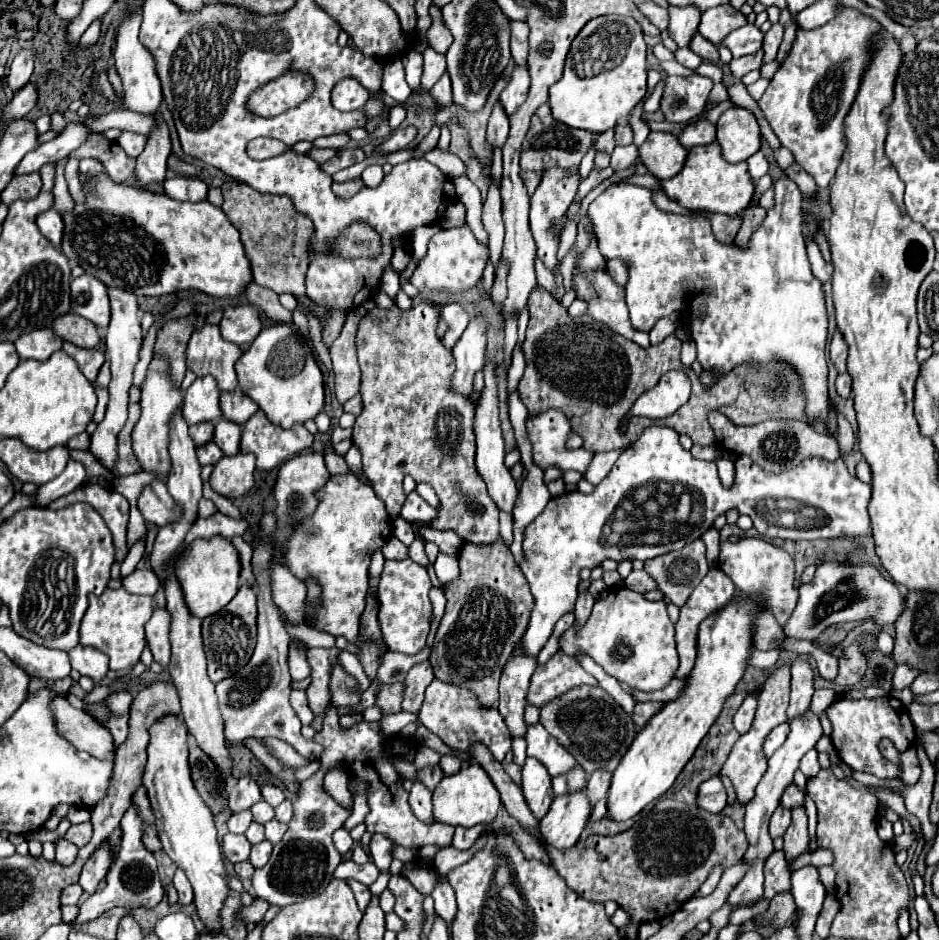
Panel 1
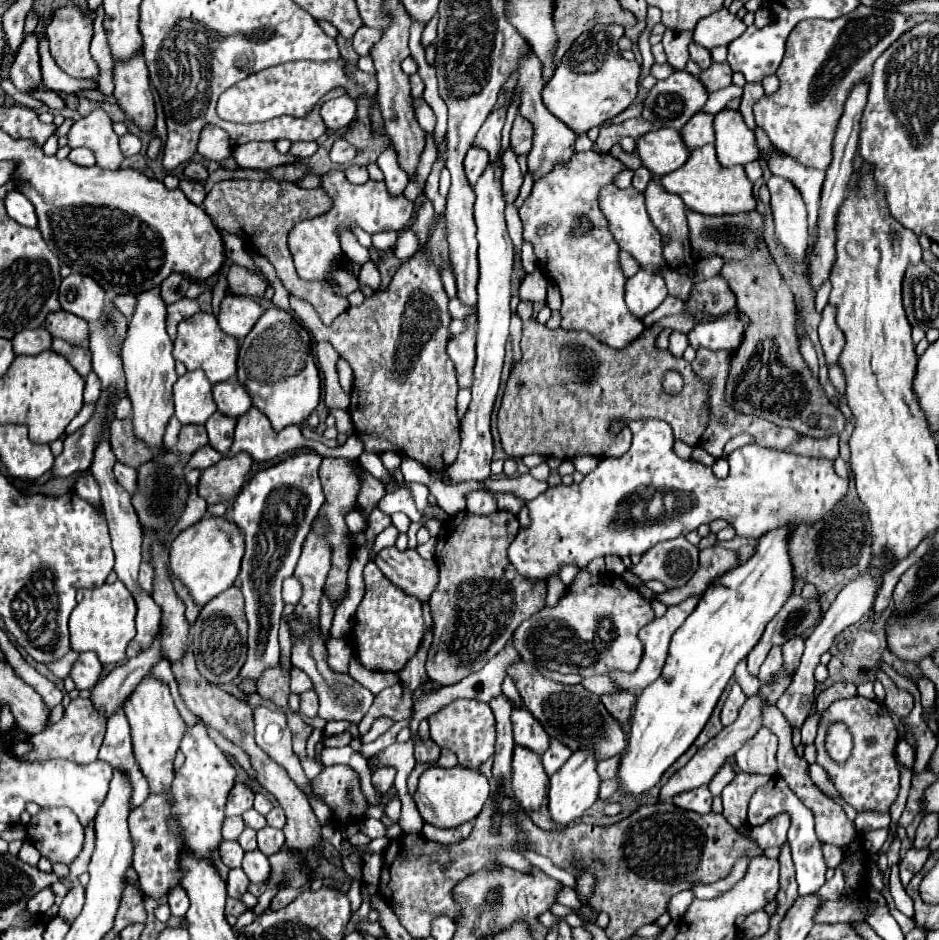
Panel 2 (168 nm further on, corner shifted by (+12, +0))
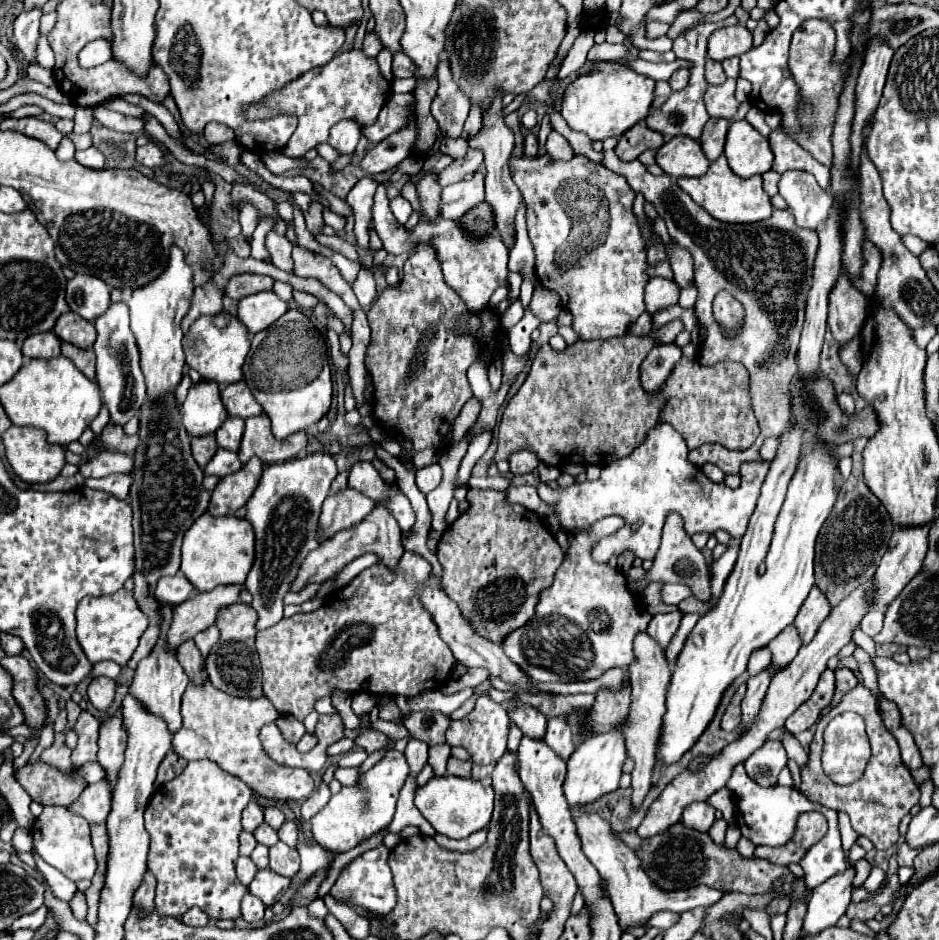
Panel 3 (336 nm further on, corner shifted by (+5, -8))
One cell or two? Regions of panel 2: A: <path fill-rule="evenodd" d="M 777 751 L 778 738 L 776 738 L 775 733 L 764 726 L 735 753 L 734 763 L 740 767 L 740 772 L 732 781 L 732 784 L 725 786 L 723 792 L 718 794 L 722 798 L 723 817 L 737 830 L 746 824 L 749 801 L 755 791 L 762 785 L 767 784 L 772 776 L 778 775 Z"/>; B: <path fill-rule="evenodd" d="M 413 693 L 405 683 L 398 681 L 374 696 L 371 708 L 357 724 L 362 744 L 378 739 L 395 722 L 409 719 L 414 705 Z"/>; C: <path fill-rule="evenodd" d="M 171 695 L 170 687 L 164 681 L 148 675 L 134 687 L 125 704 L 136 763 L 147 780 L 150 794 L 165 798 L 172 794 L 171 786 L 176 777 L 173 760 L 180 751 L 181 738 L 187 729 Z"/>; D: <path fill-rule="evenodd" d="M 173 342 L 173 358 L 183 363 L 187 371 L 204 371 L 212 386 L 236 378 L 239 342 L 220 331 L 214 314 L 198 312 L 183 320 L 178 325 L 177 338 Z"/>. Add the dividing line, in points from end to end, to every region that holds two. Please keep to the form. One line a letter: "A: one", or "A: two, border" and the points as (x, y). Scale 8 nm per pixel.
A: two, border (740, 772), (769, 774), (771, 776)
B: two, border (394, 722), (389, 717), (379, 716), (361, 736)
C: one
D: one

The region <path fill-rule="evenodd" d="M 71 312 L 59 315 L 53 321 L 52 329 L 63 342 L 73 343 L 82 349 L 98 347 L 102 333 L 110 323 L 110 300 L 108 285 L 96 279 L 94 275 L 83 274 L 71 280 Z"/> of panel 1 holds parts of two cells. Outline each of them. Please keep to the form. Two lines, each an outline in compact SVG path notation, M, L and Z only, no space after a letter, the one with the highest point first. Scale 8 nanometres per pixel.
M83 274L71 280L71 312L88 319L104 332L110 323L108 285L94 275Z
M73 312L59 315L53 321L52 329L63 342L73 343L82 349L98 347L102 337L101 331L94 323Z

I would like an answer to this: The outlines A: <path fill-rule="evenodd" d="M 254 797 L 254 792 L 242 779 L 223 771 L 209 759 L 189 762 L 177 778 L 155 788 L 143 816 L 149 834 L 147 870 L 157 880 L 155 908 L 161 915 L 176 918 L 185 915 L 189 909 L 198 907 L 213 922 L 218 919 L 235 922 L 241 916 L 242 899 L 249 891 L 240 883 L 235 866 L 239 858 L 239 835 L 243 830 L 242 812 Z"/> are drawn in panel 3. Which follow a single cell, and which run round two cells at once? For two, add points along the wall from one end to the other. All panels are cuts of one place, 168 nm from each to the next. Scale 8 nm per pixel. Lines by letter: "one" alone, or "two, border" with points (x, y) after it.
A: one

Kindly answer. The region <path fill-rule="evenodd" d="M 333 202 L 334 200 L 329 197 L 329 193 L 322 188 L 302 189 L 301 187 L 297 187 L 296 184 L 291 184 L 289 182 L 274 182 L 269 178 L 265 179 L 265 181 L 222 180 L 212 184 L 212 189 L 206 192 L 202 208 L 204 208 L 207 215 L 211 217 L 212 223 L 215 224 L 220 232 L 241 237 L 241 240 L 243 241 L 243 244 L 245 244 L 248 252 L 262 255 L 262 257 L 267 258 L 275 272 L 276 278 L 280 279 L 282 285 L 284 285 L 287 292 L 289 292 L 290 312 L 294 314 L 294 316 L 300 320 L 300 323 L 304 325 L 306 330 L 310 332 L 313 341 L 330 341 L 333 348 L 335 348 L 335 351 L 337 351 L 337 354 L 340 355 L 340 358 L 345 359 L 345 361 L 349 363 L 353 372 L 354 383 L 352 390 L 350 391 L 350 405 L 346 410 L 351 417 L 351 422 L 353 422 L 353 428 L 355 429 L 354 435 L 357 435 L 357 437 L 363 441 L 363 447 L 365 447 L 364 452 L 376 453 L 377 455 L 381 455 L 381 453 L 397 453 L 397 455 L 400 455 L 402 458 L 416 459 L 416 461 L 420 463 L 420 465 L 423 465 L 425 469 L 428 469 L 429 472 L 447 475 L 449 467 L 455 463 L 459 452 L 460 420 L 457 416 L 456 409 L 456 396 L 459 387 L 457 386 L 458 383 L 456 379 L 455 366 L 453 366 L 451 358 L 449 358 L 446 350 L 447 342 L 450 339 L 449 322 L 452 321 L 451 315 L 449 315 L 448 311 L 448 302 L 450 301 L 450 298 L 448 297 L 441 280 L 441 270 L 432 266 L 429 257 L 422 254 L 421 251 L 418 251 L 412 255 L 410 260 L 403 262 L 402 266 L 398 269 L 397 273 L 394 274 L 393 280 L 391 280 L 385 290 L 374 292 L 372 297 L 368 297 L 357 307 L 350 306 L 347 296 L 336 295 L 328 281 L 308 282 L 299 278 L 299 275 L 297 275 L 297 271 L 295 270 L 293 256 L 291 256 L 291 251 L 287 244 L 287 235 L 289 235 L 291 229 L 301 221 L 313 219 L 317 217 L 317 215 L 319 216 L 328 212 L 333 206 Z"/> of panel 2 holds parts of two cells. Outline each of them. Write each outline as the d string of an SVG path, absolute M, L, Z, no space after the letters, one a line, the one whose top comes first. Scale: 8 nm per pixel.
M269 178L265 181L222 180L212 184L212 189L206 192L202 208L220 232L241 237L248 252L267 258L276 278L280 279L289 295L311 304L321 322L328 326L350 307L347 296L336 295L328 281L308 282L299 278L287 244L287 235L301 221L328 212L333 202L329 193L322 188L302 189L296 184L274 182Z
M418 251L412 255L410 260L404 261L397 273L394 274L393 280L389 283L385 290L378 290L374 292L372 297L368 297L357 307L350 306L347 310L343 311L331 325L326 326L321 322L319 316L317 316L315 309L311 304L303 302L301 299L293 296L289 297L290 312L294 314L300 323L304 325L306 330L312 335L313 341L320 342L323 340L330 341L340 358L345 359L349 363L354 377L354 383L352 390L350 391L350 405L346 409L353 422L353 428L355 429L354 435L357 435L361 441L363 441L364 452L376 453L397 453L402 458L416 459L420 465L423 465L429 472L440 473L447 475L449 467L455 463L457 454L460 447L460 420L457 416L456 409L456 396L459 387L457 386L457 379L455 373L455 366L451 362L451 358L446 350L446 345L450 339L449 322L452 321L451 315L448 311L448 297L440 275L441 270L432 266L430 259L427 255Z

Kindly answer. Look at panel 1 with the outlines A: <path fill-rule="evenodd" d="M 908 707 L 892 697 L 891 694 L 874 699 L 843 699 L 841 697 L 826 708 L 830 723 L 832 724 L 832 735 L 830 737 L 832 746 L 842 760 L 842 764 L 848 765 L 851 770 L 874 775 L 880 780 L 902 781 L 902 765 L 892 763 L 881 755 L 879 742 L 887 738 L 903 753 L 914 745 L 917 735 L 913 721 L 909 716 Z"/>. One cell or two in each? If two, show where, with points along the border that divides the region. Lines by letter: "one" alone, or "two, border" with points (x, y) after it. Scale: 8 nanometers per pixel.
A: one

